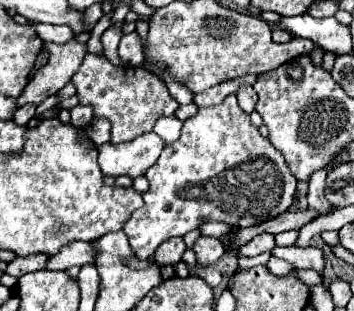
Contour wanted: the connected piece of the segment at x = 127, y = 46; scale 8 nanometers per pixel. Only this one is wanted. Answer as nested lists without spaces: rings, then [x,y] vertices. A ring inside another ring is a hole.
[[[131,32],[131,34],[125,34],[119,42],[119,56],[121,56],[121,62],[123,64],[129,64],[129,66],[141,66],[145,56],[143,56],[143,44],[141,44],[141,38],[137,36],[137,32]]]

